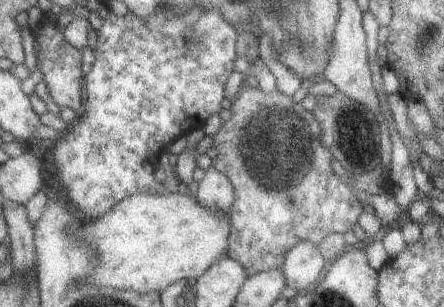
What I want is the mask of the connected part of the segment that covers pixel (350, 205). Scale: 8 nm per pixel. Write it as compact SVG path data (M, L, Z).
M243 86L239 88L237 95L232 100L230 110L232 112L231 119L223 122L223 126L219 129L219 132L212 136L214 140L212 147L218 152L217 158L212 160L212 164L214 166L213 168L229 178L234 188L234 203L229 216L230 233L228 236L226 255L235 260L235 262L238 262L245 269L248 277L261 271L281 269L287 251L293 248L298 242L311 241L313 244L319 246L328 234L345 233L355 226L359 215L364 212L360 204L361 200L355 196L353 188L347 185L344 176L340 175L335 160L331 160L333 155L329 154L327 148L323 148L323 146L319 144L319 124L317 124L317 120L313 118L313 114L311 114L312 111L307 112L302 103L293 102L291 96L284 95L277 89L272 90L270 93L265 93L259 90L258 87L245 88Z

